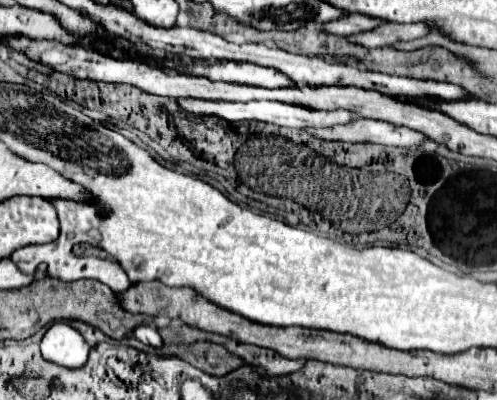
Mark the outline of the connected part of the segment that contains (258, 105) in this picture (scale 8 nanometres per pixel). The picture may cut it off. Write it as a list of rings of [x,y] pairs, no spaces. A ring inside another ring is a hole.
[[[177,98],[179,106],[185,112],[191,114],[207,114],[207,116],[219,116],[223,120],[229,122],[239,122],[239,120],[263,120],[263,122],[271,122],[271,124],[279,124],[279,126],[291,126],[291,128],[333,128],[339,124],[349,124],[353,120],[351,112],[347,110],[313,110],[313,108],[303,108],[303,106],[291,106],[291,104],[283,104],[283,102],[267,102],[267,100],[259,100],[259,102],[213,102],[213,100],[197,100],[197,98]]]

